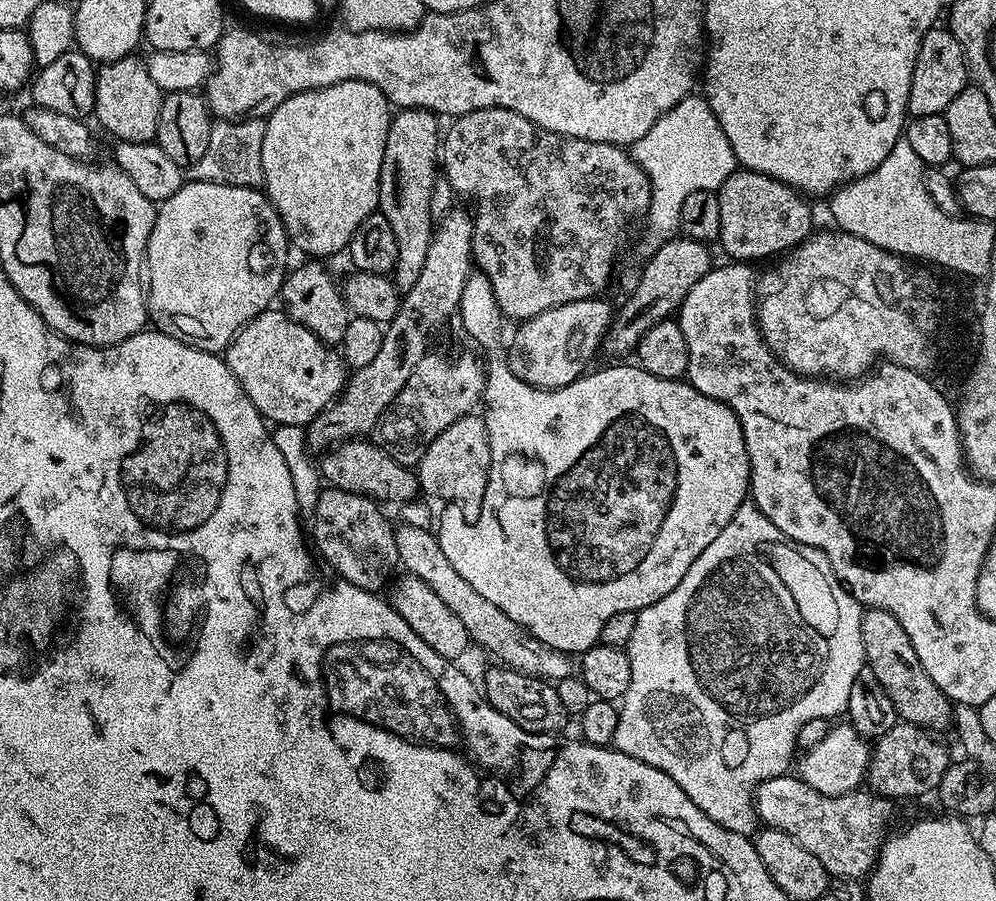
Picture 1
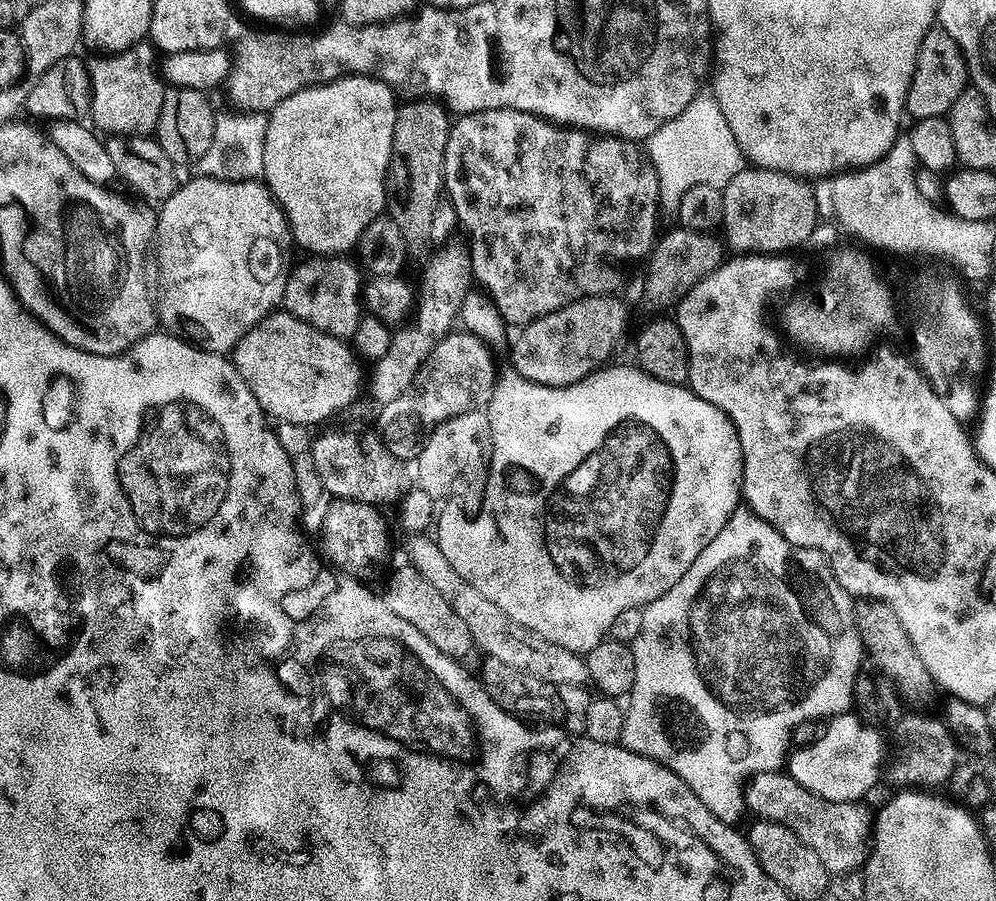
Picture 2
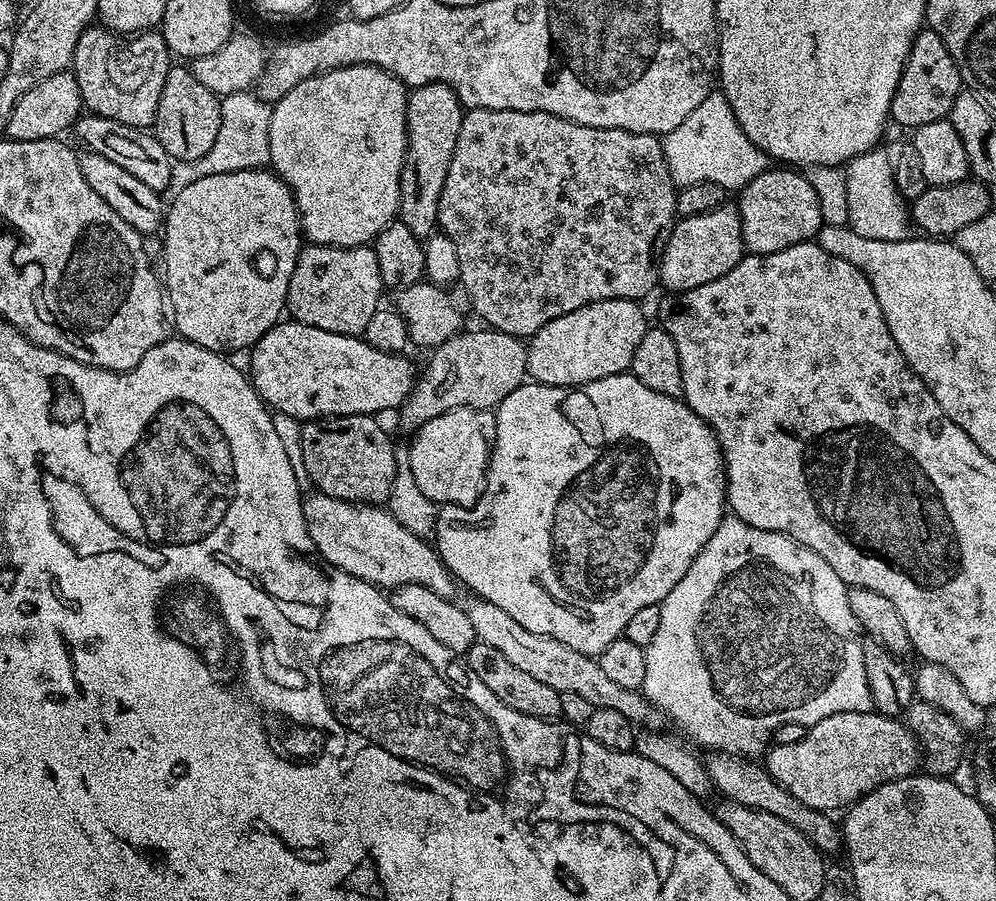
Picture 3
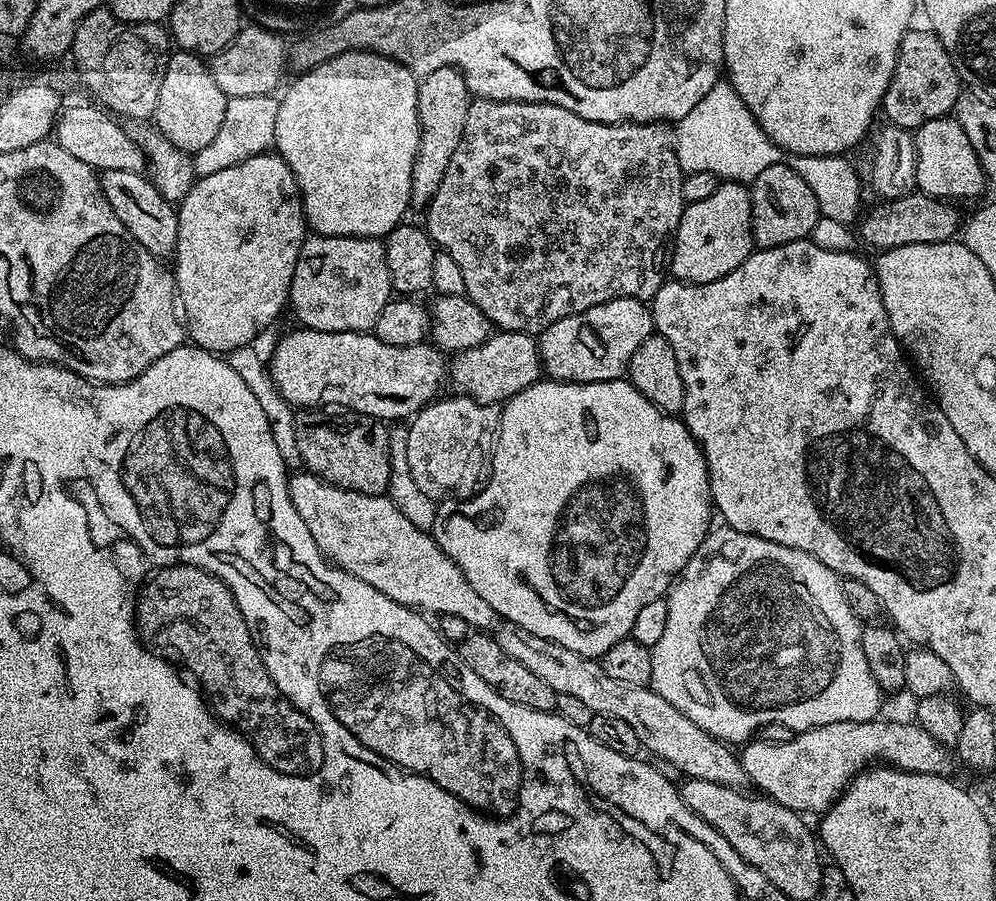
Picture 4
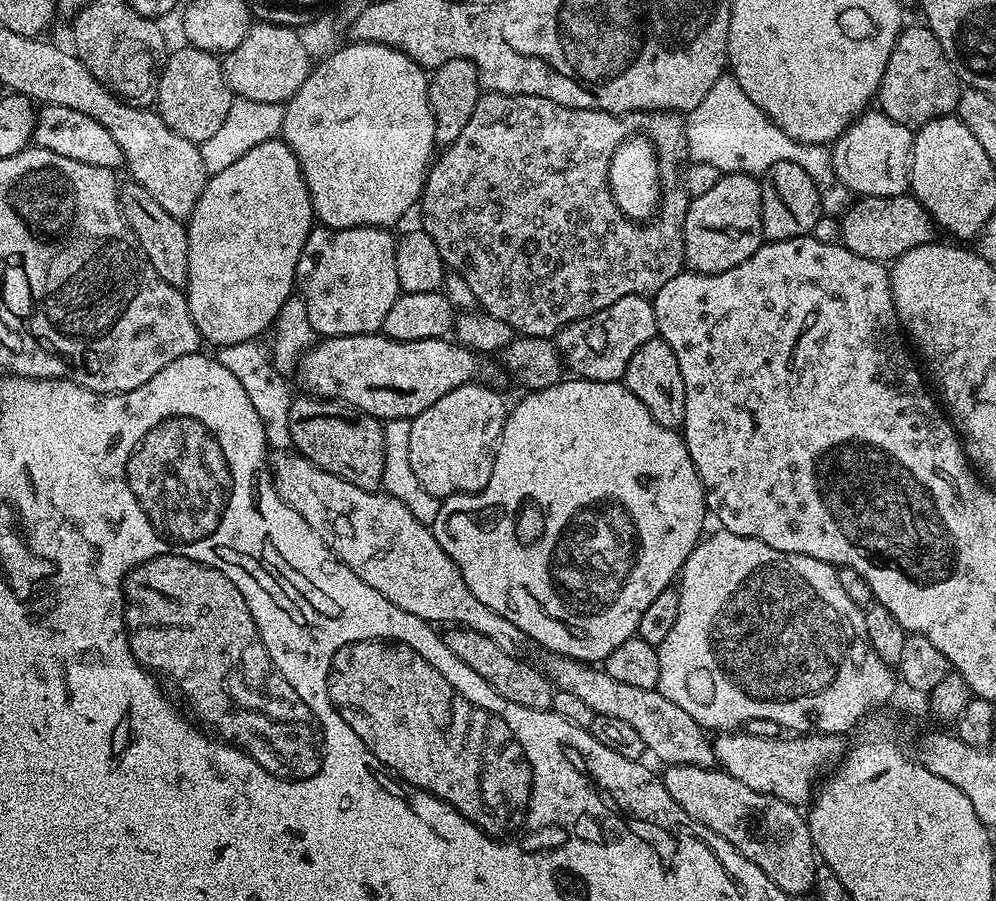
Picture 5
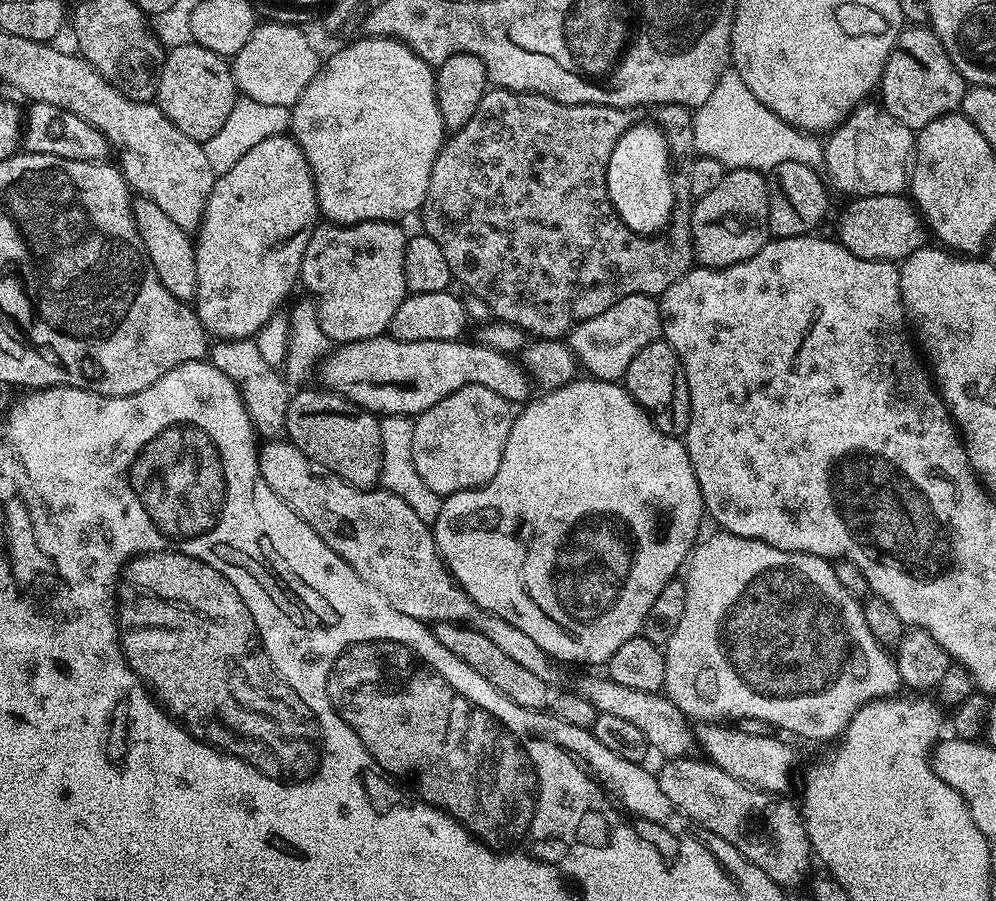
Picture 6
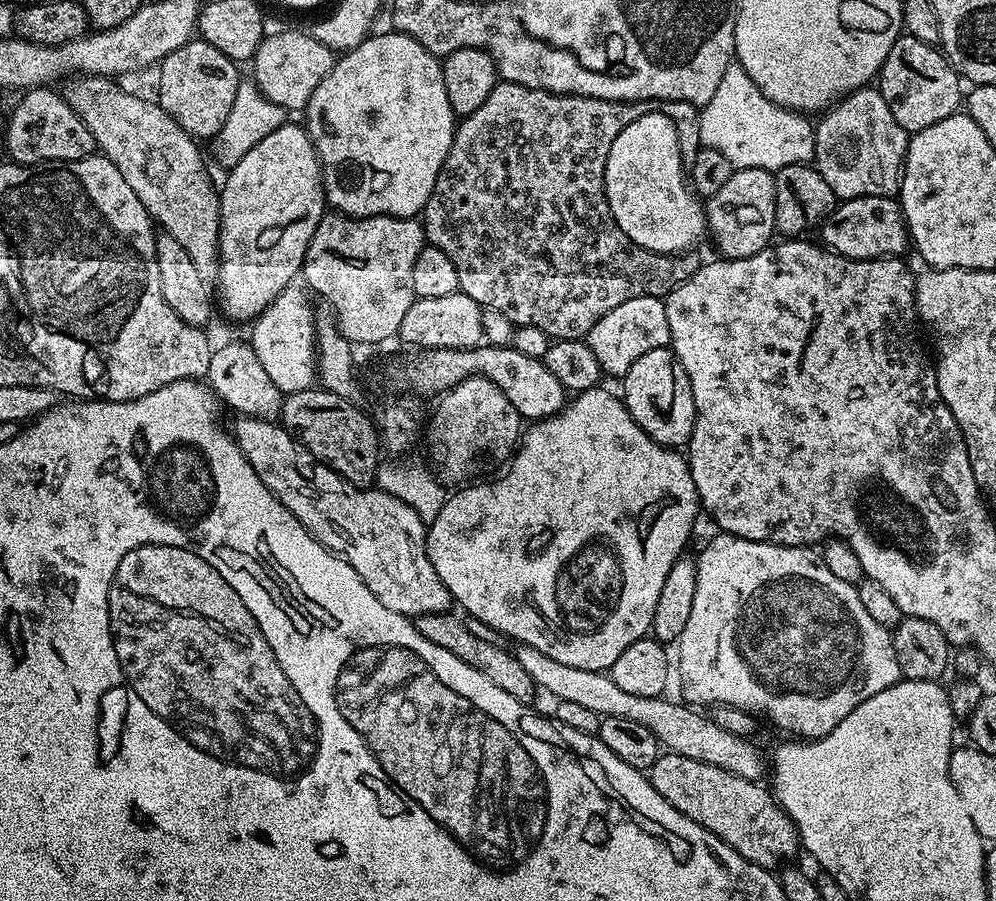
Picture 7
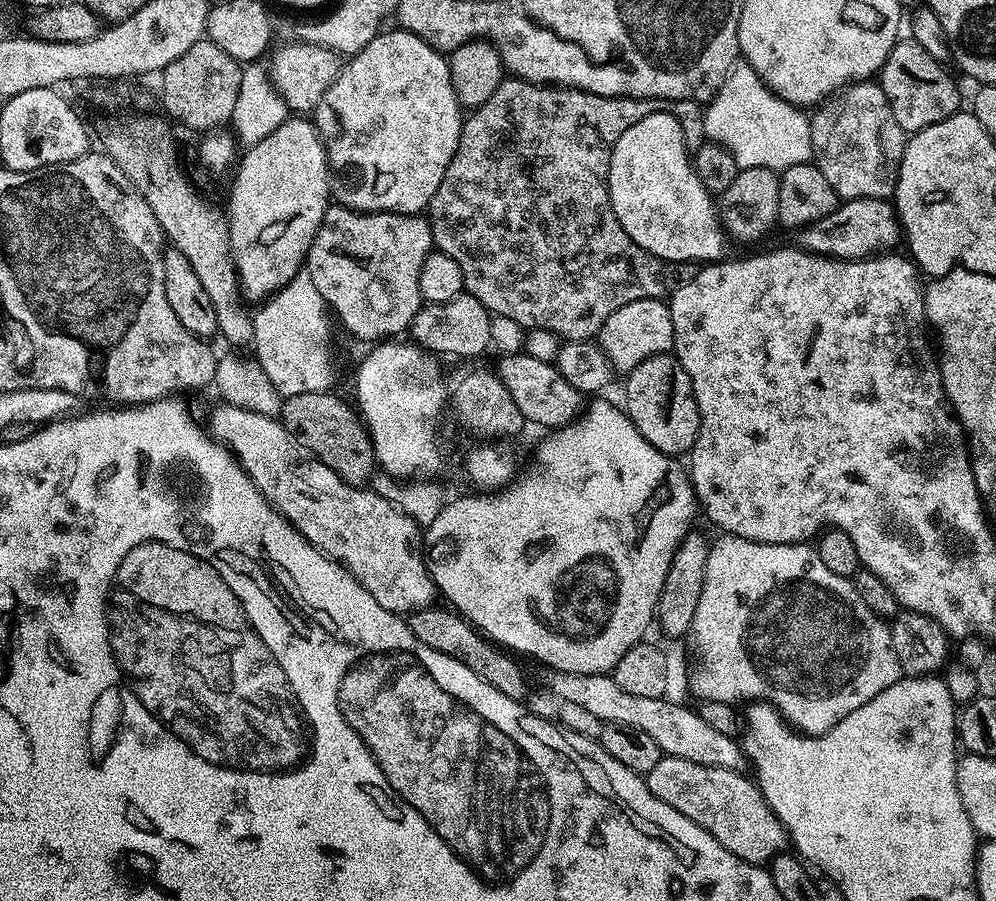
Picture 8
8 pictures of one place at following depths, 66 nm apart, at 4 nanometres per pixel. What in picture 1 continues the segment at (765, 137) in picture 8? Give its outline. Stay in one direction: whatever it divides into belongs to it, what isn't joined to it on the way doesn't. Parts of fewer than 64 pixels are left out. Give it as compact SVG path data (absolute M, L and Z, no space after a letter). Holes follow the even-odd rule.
M690 94L685 100L678 102L678 106L674 106L662 118L658 118L658 122L654 122L654 126L650 126L650 130L646 130L646 134L638 138L636 144L631 145L630 155L652 184L646 223L649 234L656 242L673 239L674 233L680 227L682 202L686 202L689 194L694 194L694 190L716 192L722 186L722 182L726 182L726 178L730 178L730 174L738 168L734 150L726 140L726 134L722 132L722 126L718 124L714 110L710 110L707 99L700 94Z

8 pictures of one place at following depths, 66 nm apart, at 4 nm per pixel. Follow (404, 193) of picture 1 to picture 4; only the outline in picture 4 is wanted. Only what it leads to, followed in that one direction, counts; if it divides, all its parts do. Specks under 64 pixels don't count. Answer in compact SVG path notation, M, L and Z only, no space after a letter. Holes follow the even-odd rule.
M456 68L434 70L434 74L426 74L418 80L418 118L420 119L420 145L414 158L412 174L413 209L427 209L428 203L438 194L438 186L446 174L446 166L450 166L450 158L454 150L458 150L458 142L462 142L462 130L466 130L466 114L470 110L474 97L468 91L464 73Z

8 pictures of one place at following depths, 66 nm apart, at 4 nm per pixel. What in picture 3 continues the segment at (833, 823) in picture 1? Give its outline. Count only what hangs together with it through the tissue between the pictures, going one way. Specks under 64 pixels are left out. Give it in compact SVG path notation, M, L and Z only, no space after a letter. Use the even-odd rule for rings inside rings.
M712 754L706 760L706 775L713 789L717 788L721 792L721 797L731 798L735 803L747 808L757 808L763 812L774 814L774 818L782 818L782 822L790 822L812 845L819 848L821 853L841 851L842 832L839 827L832 825L833 817L827 812L816 812L812 808L807 808L805 804L800 804L794 794L790 794L778 781L773 780L768 775L767 767L760 768L748 758L737 758L727 754Z

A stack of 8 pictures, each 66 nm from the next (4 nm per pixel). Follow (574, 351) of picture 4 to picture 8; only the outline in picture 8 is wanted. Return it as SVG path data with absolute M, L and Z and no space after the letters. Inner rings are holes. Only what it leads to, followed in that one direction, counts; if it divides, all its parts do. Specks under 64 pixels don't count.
M663 299L639 300L630 302L630 306L622 306L622 310L614 310L602 326L598 343L613 369L621 374L634 371L639 364L646 362L646 358L671 353L674 348L674 322L668 304Z

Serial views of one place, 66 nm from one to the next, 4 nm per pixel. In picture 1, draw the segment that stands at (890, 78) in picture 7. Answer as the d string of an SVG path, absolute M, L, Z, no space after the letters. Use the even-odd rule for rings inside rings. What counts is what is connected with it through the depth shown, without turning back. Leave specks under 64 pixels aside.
M933 26L922 38L922 46L918 46L918 58L914 62L914 74L910 78L908 116L938 116L943 114L950 106L950 102L954 102L954 98L958 98L958 94L962 94L962 90L969 87L969 84L968 63L958 38L954 38L954 34L947 27Z

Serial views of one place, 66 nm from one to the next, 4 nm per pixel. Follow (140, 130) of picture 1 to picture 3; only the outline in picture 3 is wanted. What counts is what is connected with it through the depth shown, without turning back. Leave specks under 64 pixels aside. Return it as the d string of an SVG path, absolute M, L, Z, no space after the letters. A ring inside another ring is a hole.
M103 26L87 28L80 35L70 65L76 74L84 108L91 115L145 130L155 125L158 98L162 98L162 86L166 86L169 67L170 53L159 31L121 34Z

